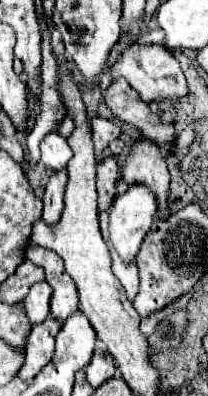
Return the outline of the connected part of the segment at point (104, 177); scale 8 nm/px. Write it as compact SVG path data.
M115 156L105 158L97 166L97 192L99 192L99 210L105 210L109 202L117 194L117 182L119 182L119 170Z

